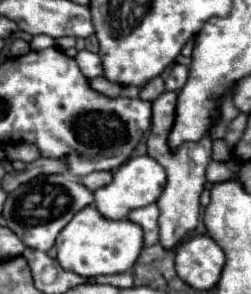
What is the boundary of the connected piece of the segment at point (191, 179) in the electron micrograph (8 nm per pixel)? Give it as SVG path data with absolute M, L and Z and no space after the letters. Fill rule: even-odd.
M163 92L155 102L153 102L153 128L147 138L147 154L155 158L167 172L167 186L163 194L157 200L157 206L161 210L159 216L159 244L165 250L175 250L189 232L195 230L199 222L199 196L205 186L205 170L211 162L211 136L209 132L195 144L185 142L177 150L169 148L169 132L175 122L175 106L177 106L177 94L179 92Z

